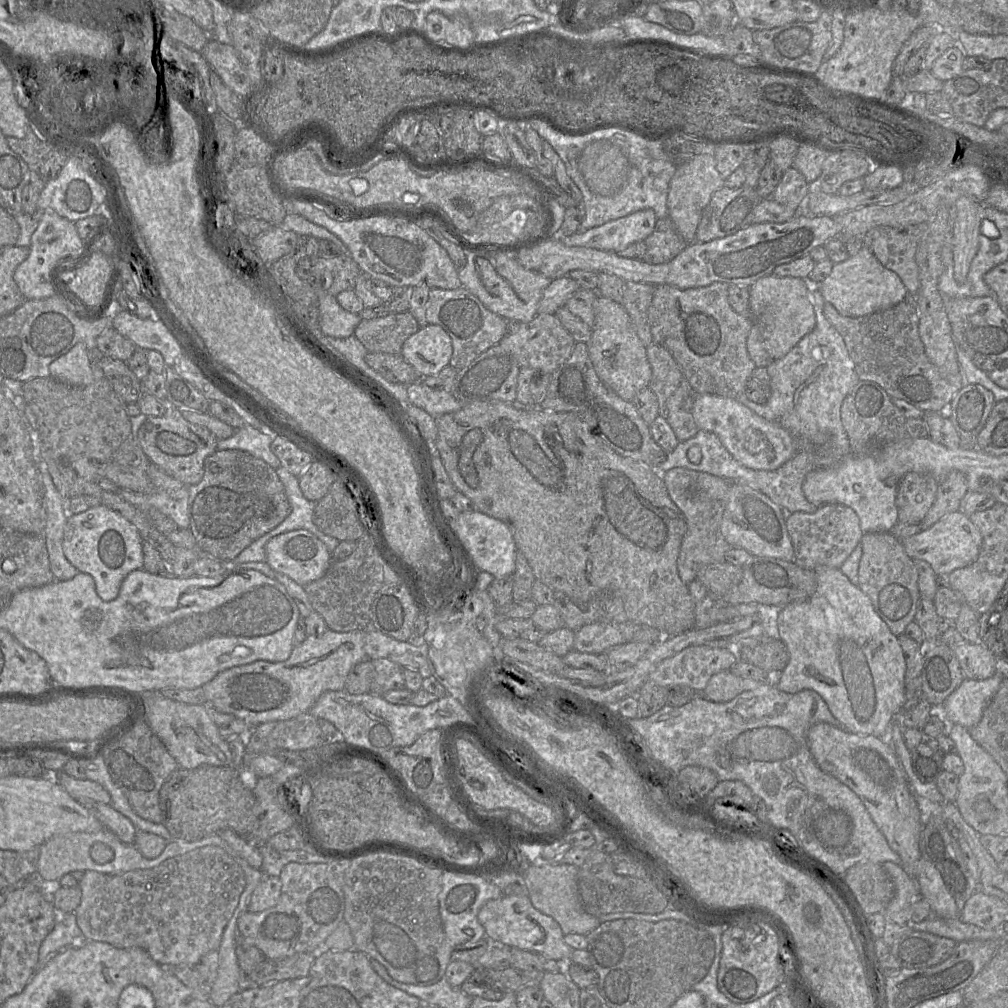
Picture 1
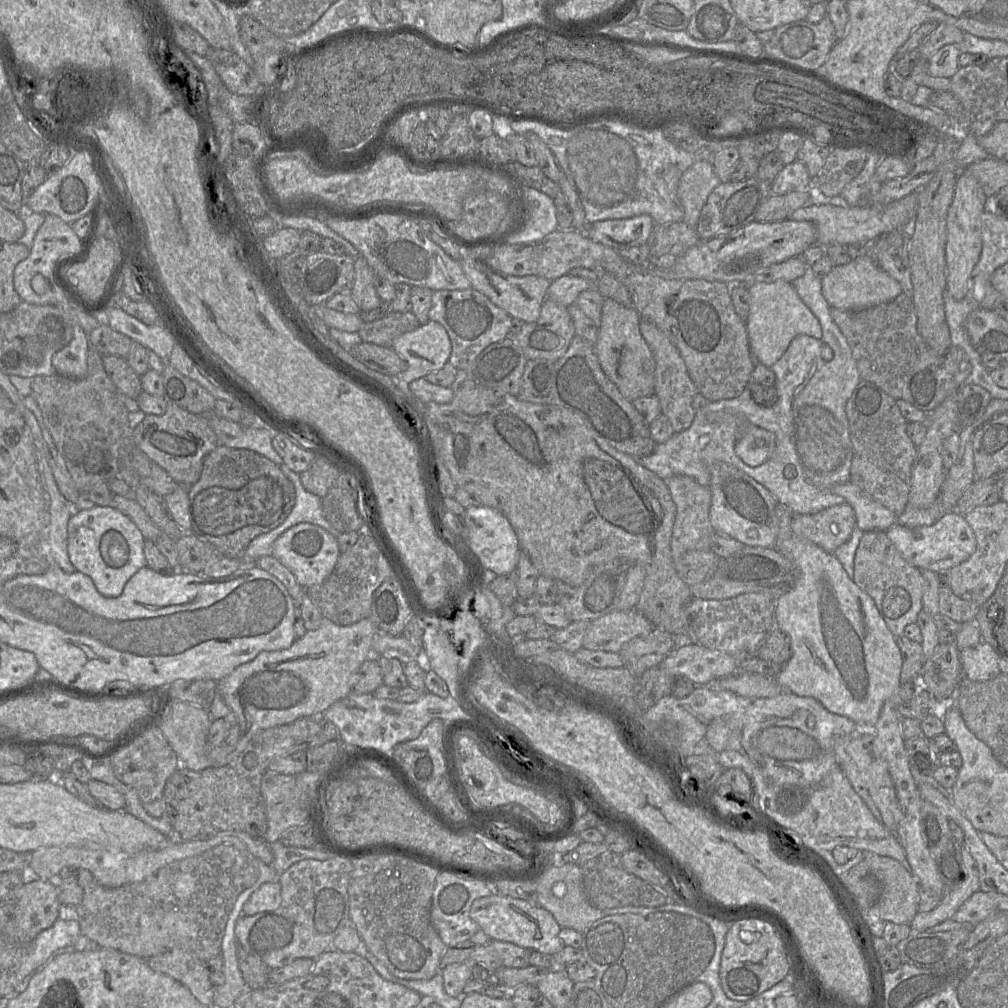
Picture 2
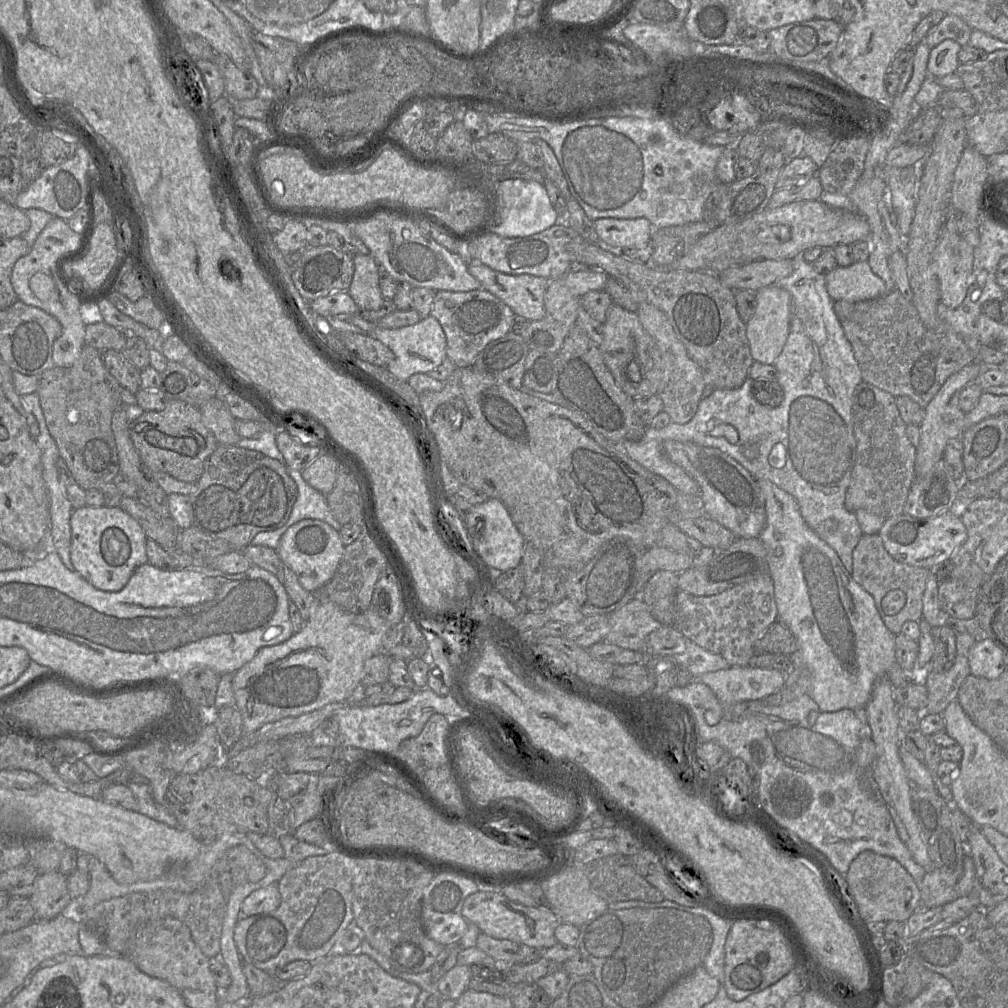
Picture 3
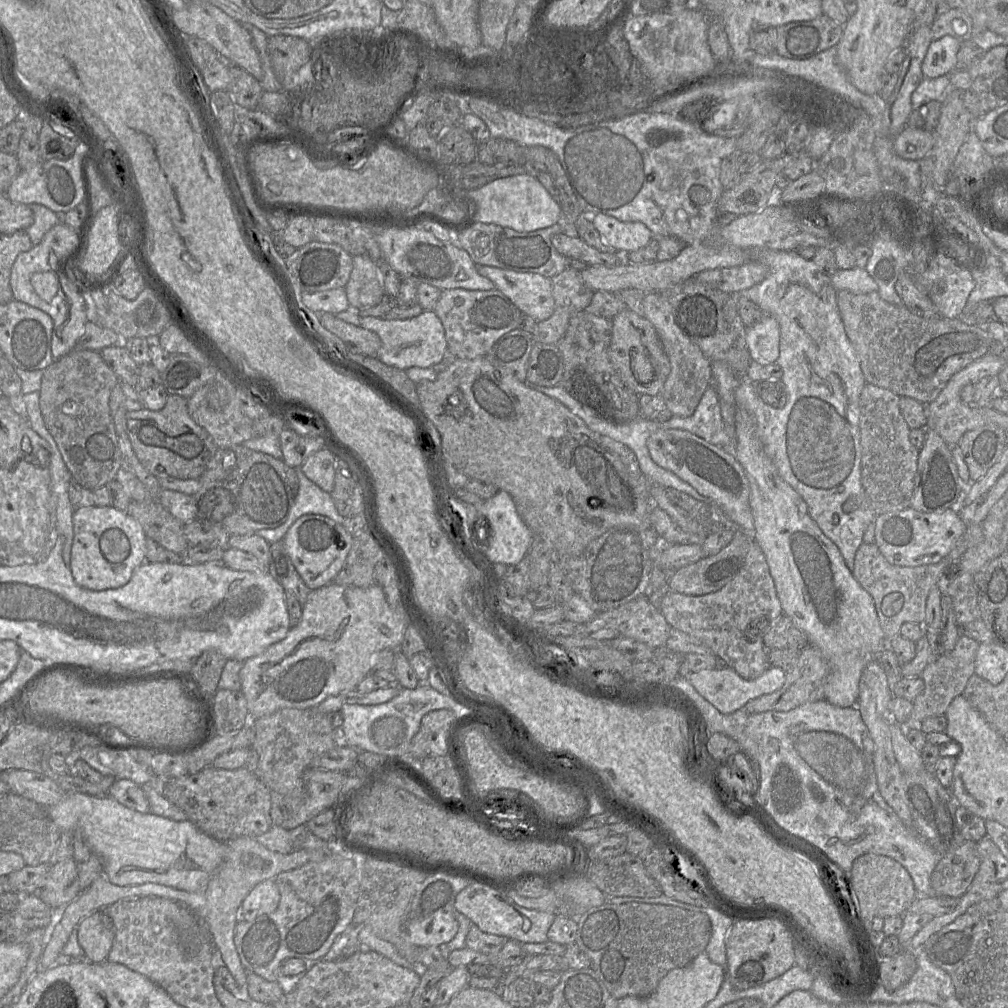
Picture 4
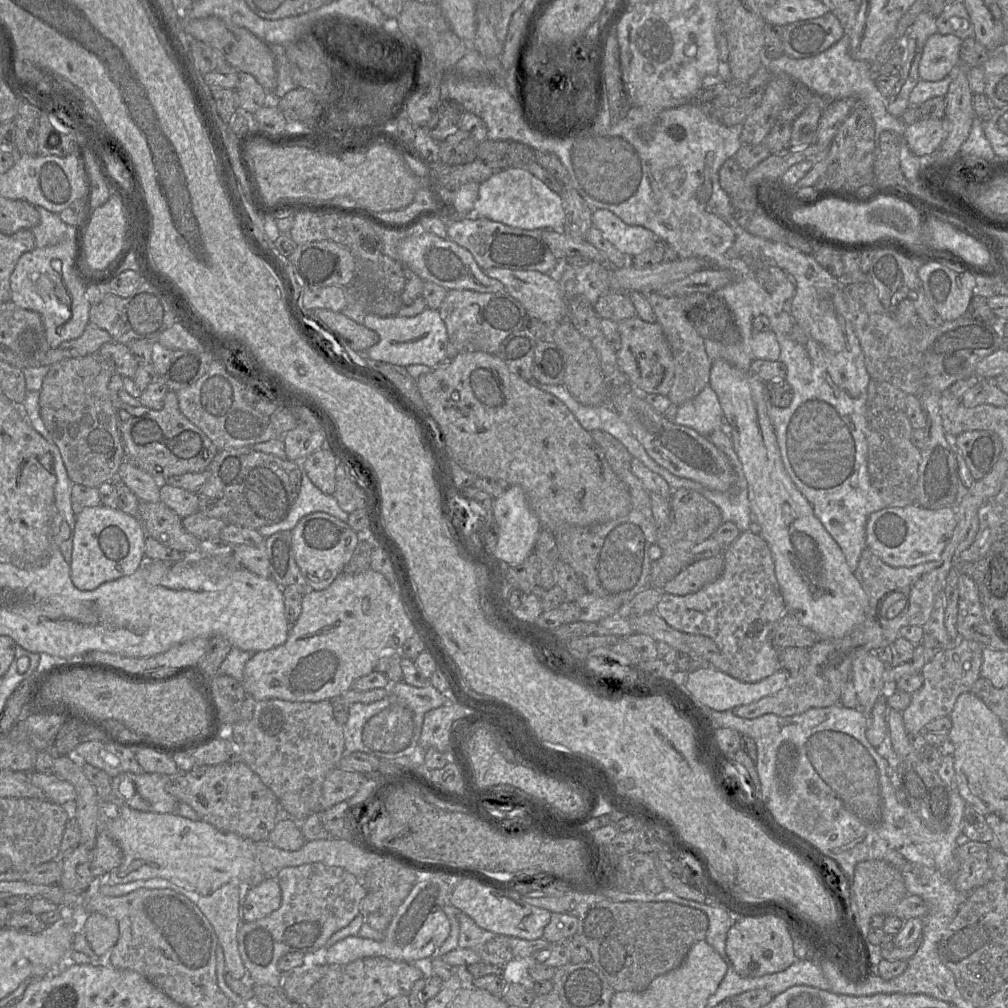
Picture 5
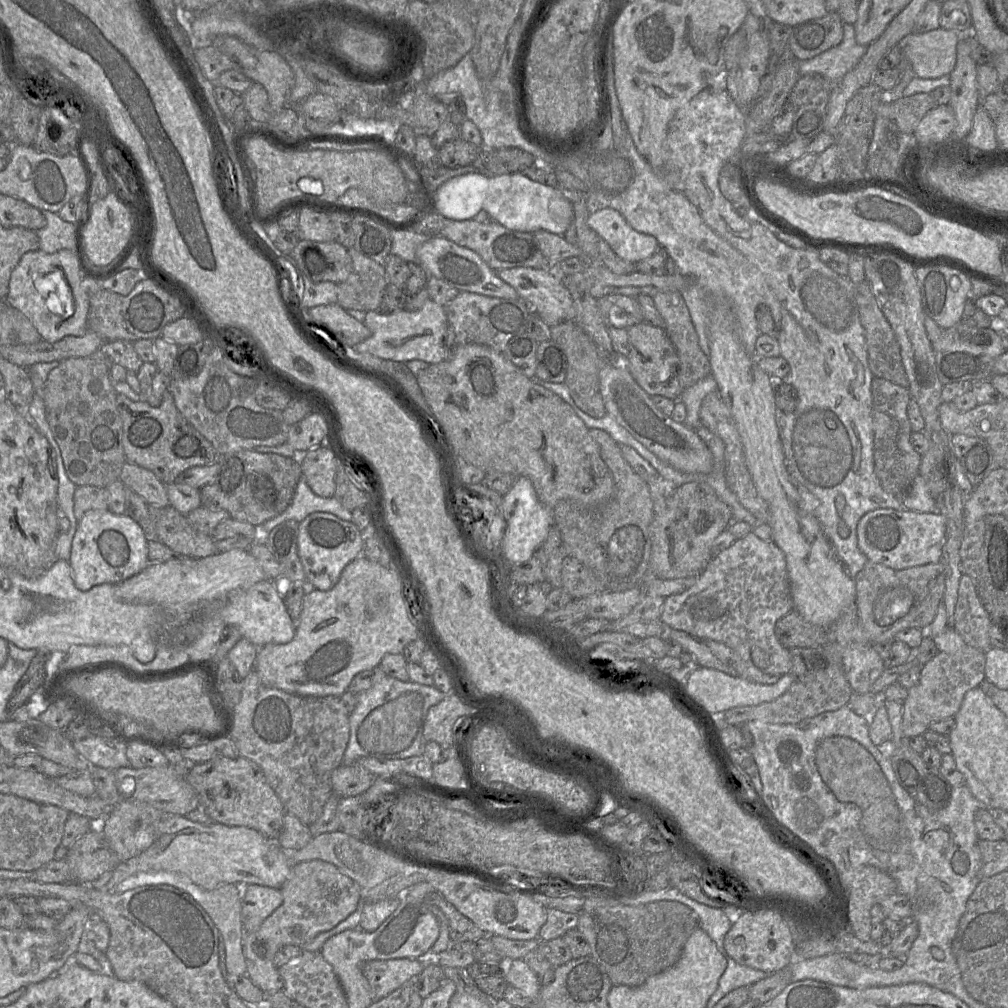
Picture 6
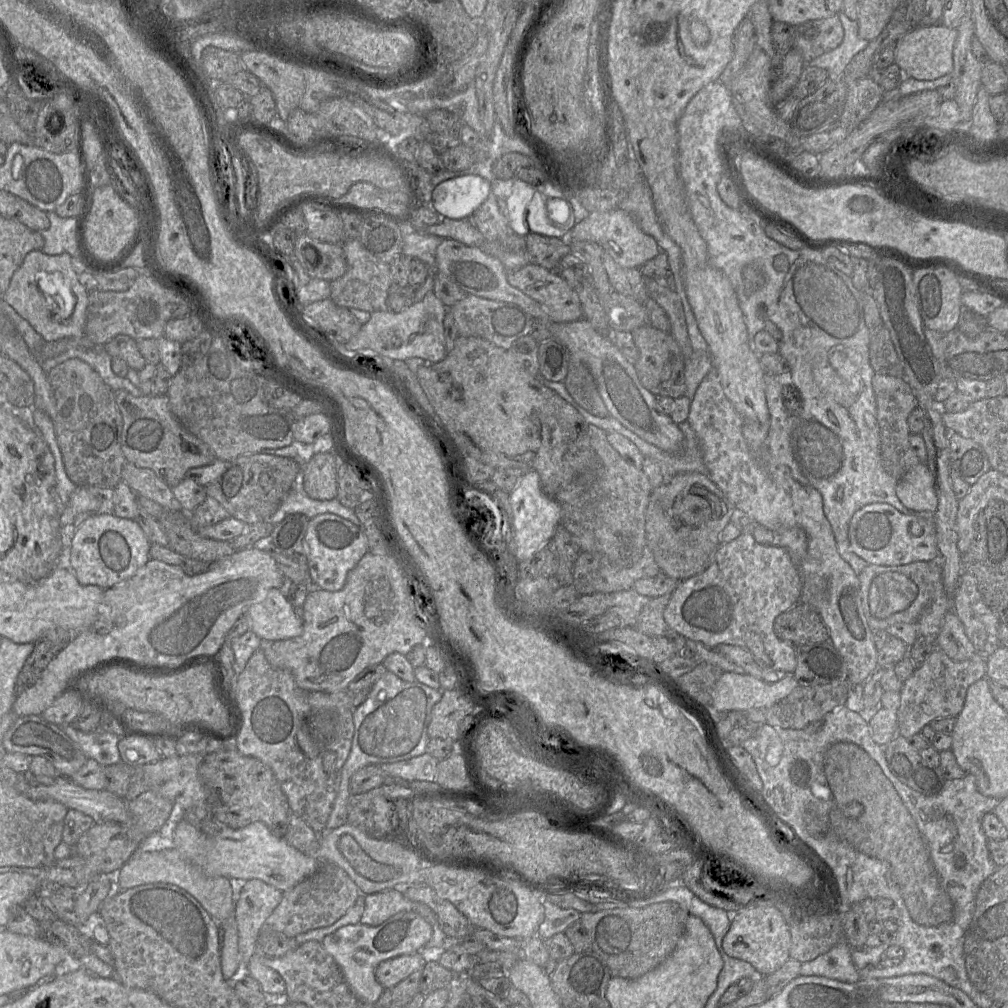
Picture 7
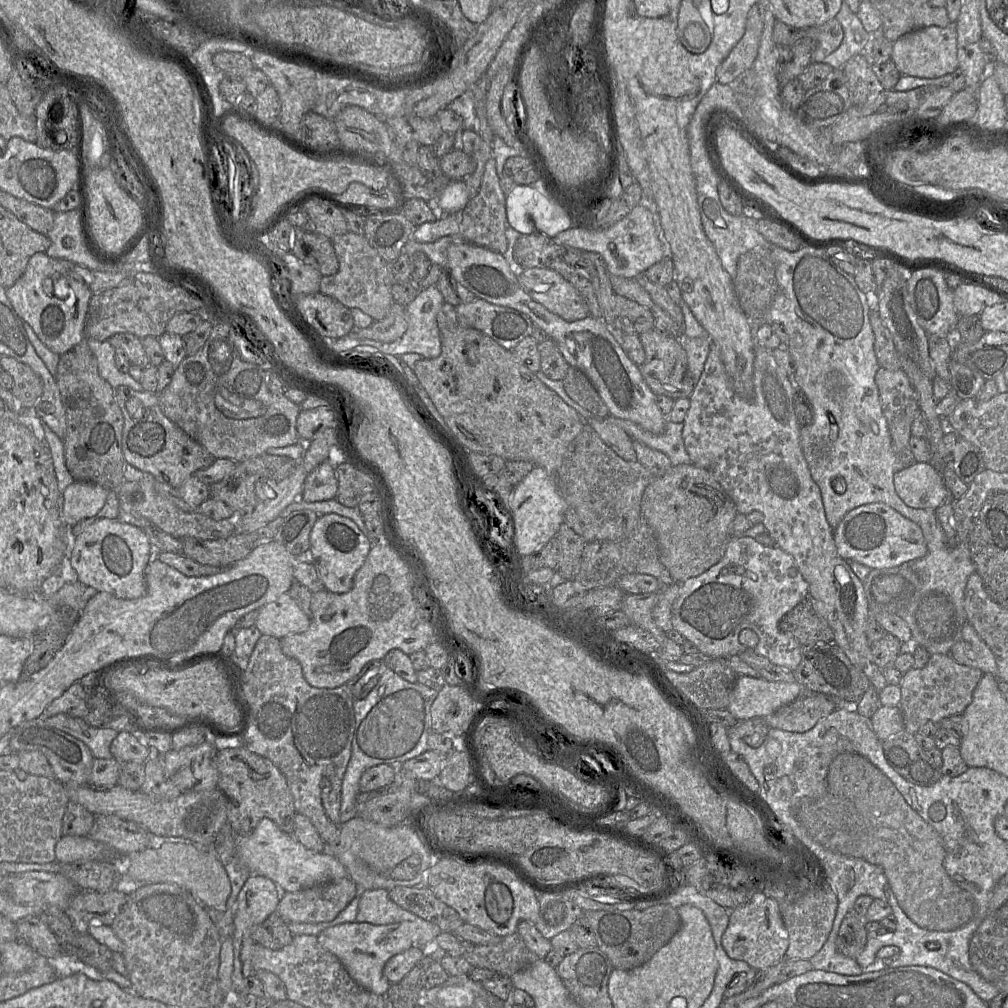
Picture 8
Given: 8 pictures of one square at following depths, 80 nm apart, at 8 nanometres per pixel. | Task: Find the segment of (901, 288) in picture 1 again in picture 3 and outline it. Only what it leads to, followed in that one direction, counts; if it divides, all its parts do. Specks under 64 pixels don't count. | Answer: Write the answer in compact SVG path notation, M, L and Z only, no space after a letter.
M868 261L854 262L850 266L837 266L825 276L826 289L833 301L866 301L888 293L885 282L871 269Z

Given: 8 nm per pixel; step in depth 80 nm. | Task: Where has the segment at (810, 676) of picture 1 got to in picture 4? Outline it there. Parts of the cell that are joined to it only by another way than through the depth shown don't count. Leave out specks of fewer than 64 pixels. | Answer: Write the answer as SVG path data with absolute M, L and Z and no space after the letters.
M737 409L735 413L734 447L734 456L744 469L750 485L749 504L754 519L751 538L758 543L765 555L783 614L790 617L807 635L810 645L817 647L829 664L824 699L839 707L857 706L863 670L878 652L889 646L873 598L847 568L838 547L810 517L802 497L780 477L764 451L753 416L742 409Z

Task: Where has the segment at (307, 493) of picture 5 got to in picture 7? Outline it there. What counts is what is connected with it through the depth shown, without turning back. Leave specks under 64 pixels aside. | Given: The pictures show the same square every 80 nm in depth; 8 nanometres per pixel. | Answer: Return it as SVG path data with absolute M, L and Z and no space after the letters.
M300 466L300 478L293 484L290 491L287 493L287 495L284 497L284 499L281 501L280 505L278 506L277 510L266 520L263 521L269 521L273 525L278 524L281 522L286 516L290 514L303 514L307 516L309 519L313 518L319 514L322 513L332 513L336 514L342 518L345 518L355 524L357 527L359 527L364 532L364 525L360 522L358 517L356 516L354 509L344 507L337 498L334 498L332 500L315 500L310 498L307 493L305 492L302 484L301 479L301 466Z

